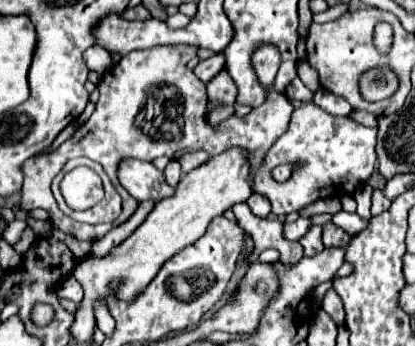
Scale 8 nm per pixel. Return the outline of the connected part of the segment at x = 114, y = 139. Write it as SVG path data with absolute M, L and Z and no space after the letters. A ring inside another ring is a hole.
M155 46L155 48L135 50L131 54L125 54L121 62L115 64L115 68L111 68L99 82L101 96L97 108L91 114L91 118L73 134L73 138L63 142L59 150L49 152L45 156L29 158L23 164L25 182L21 188L19 208L25 212L33 208L43 208L49 212L51 224L55 228L63 230L65 234L73 234L79 240L91 238L91 242L95 242L115 226L123 224L139 206L139 202L117 180L119 162L125 158L153 160L159 156L167 156L175 160L195 150L205 150L213 156L237 144L251 152L251 176L253 176L255 170L261 166L263 156L269 148L287 131L293 106L289 104L285 94L271 90L265 104L253 108L247 116L243 118L231 116L211 126L207 120L205 84L199 82L199 78L195 78L193 70L187 68L187 62L195 58L195 54L197 54L195 46ZM177 122L181 124L181 136L177 136ZM77 156L87 156L99 162L107 170L107 176L111 178L113 186L123 198L123 212L117 220L97 226L83 224L65 216L55 204L55 198L51 196L51 180L61 172L61 168L69 158L77 158Z

